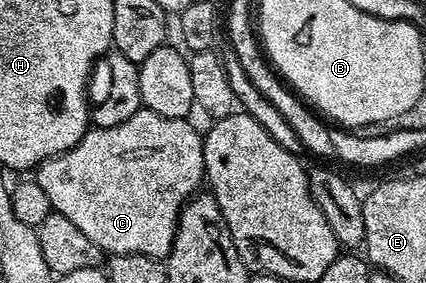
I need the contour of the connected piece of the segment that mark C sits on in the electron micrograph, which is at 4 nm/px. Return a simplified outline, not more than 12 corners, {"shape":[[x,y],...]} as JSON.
{"shape":[[142,106],[37,165],[102,253],[168,257],[203,136]]}

